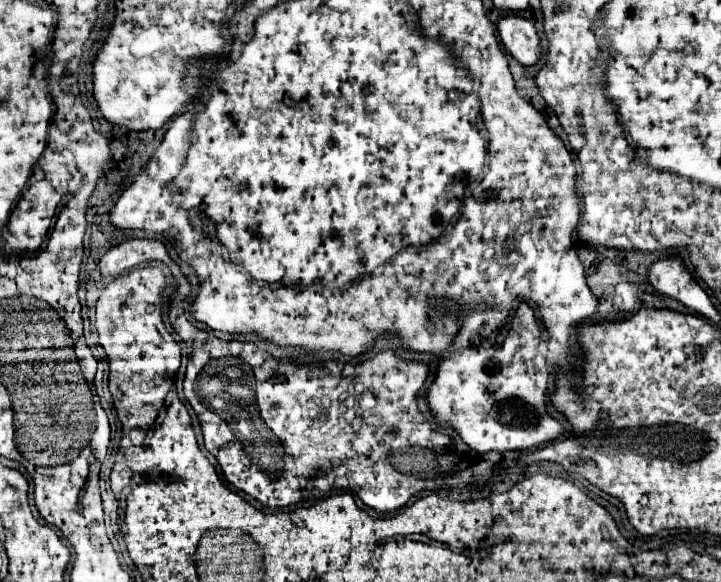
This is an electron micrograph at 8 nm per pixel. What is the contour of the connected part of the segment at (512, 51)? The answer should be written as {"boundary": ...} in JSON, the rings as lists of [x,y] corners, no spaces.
{"boundary":[[[508,16],[498,22],[498,34],[506,52],[522,66],[534,66],[540,60],[540,40],[530,20]]]}

